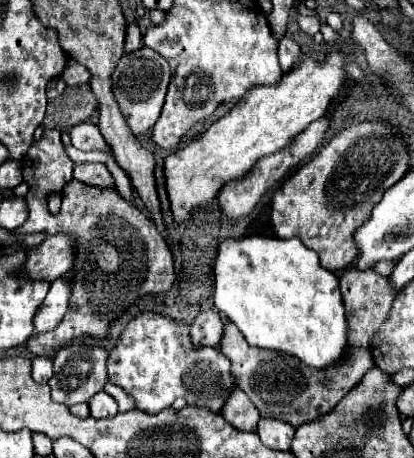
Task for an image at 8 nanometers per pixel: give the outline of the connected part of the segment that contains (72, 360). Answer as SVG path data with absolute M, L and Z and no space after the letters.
M75 340L75 342L67 344L63 350L59 350L59 354L53 358L55 374L49 380L51 398L59 404L65 404L67 408L73 404L79 404L79 402L89 402L89 398L95 396L97 392L101 392L107 382L107 368L105 368L107 356L109 354L105 348L91 346L83 340Z

